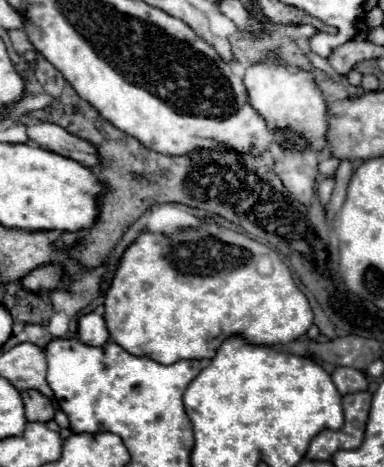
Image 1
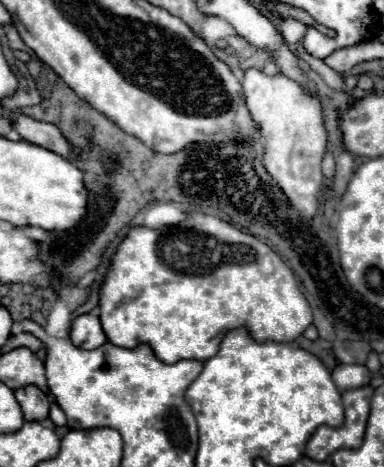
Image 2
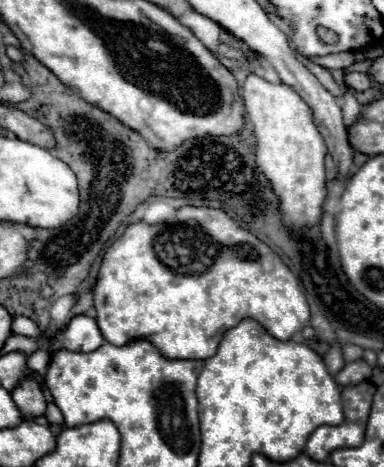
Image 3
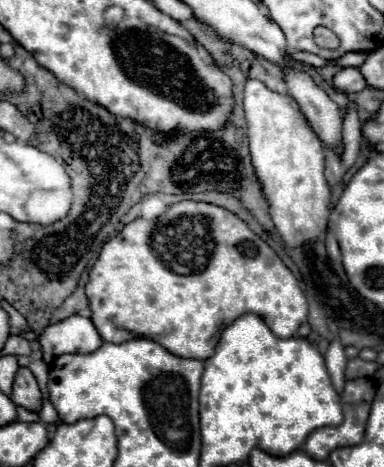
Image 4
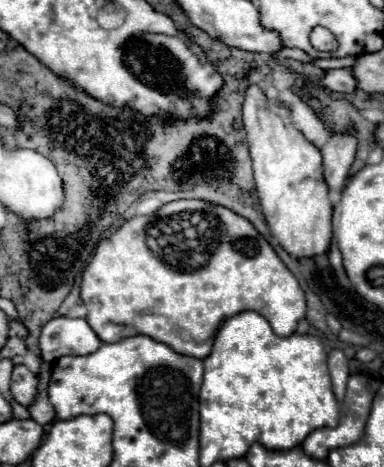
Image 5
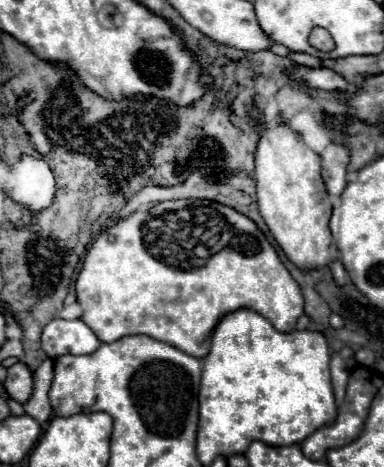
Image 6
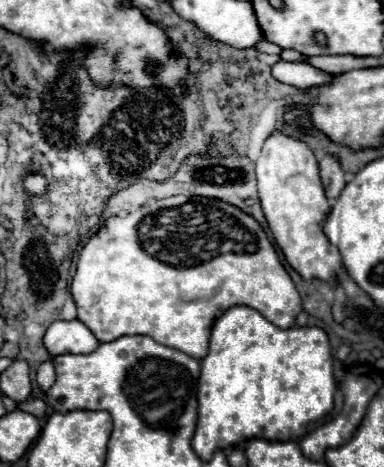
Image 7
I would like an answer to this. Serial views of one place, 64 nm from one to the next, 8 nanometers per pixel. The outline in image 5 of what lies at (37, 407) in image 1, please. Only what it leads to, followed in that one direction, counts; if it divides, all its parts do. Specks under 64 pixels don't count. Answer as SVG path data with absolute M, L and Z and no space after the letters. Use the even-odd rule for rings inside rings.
M22 364L14 366L10 392L16 402L20 402L22 406L30 406L36 398L36 384L38 384L36 376L26 366L22 366Z

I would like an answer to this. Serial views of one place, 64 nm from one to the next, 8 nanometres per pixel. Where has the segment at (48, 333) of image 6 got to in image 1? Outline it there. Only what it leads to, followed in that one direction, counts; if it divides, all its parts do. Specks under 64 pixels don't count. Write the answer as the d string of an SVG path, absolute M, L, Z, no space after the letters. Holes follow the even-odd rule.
M96 312L84 314L78 320L76 336L86 346L102 346L110 338L110 334L106 330L106 324L104 324L104 318L100 314L96 314Z

